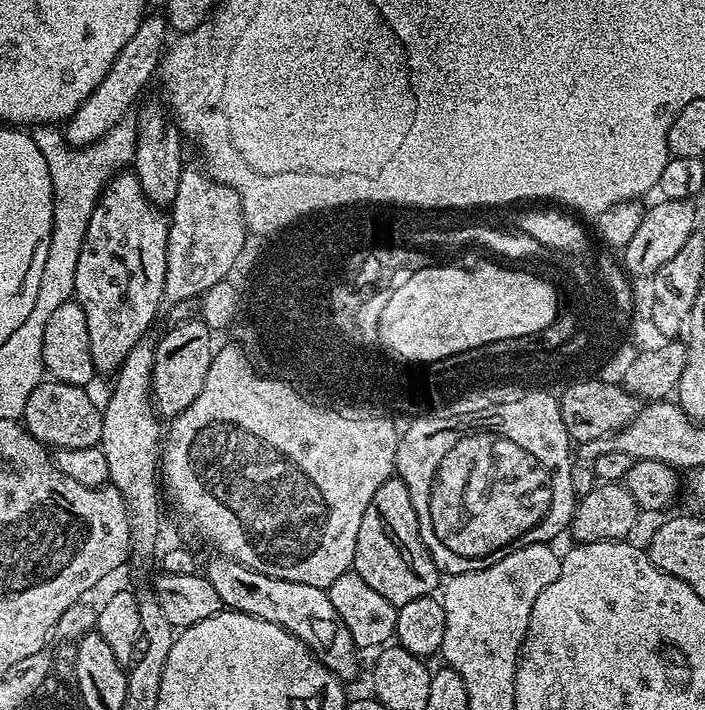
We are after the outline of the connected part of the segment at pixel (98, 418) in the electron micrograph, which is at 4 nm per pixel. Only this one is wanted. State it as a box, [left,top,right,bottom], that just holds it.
[22,378,104,450]

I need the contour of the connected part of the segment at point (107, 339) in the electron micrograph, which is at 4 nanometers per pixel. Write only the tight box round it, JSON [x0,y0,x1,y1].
[74,170,169,373]

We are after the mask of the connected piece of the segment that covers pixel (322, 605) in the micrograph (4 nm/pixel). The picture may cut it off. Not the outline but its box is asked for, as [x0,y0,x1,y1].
[206,554,357,682]

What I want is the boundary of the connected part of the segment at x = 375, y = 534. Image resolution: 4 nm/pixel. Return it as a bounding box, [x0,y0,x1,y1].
[352,478,442,606]

